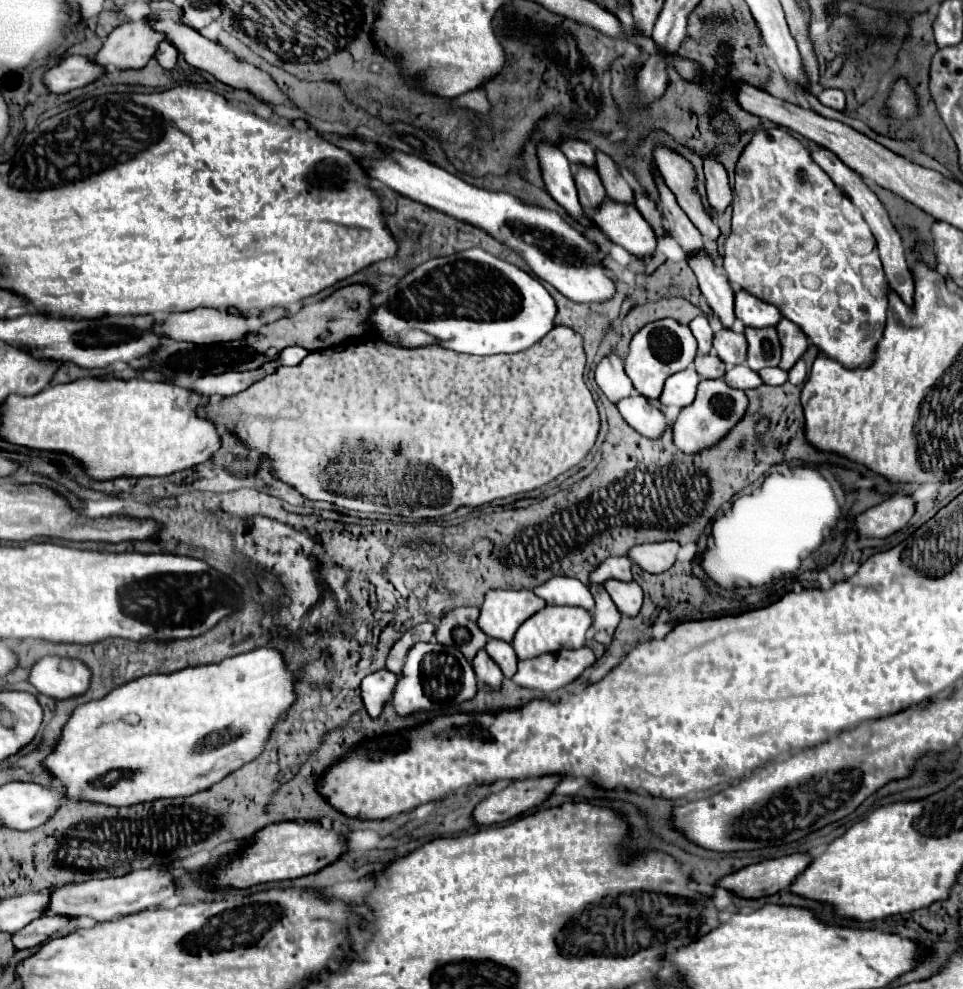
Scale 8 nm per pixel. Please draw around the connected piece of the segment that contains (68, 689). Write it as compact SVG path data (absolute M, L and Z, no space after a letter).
M46 656L32 666L30 684L34 684L42 694L66 700L88 692L92 680L92 670L74 658Z

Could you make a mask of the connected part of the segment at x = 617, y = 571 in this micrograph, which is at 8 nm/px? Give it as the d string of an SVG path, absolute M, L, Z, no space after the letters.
M626 556L618 558L606 558L592 574L590 580L592 584L604 584L606 580L622 580L622 582L632 582L632 572L630 572L630 560Z

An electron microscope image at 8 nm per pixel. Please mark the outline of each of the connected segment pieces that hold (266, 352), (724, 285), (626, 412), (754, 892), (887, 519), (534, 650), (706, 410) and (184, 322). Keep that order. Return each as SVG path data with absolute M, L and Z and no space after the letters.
M352 284L352 286L340 288L332 296L324 298L320 304L304 306L300 312L278 320L276 328L272 330L272 332L276 332L274 342L270 342L270 338L266 338L266 334L260 332L260 334L256 334L256 340L244 338L244 344L266 358L274 358L282 352L282 348L294 346L294 344L302 346L310 352L332 348L338 342L344 342L348 338L358 338L368 332L368 318L374 310L372 296L374 296L374 288L370 284Z
M698 250L694 254L688 254L686 260L692 272L696 274L700 290L712 312L722 320L724 328L734 328L734 290L730 280L716 272L712 254L708 254L706 250Z
M632 394L624 400L620 400L618 404L620 414L624 416L624 420L642 436L646 438L660 438L672 424L666 418L666 414L662 410L658 410L656 406L652 406L648 402L648 398L640 396L640 394Z
M794 852L750 864L730 876L724 876L718 886L744 898L762 898L786 890L810 864L812 856L808 852Z
M894 494L888 500L880 502L878 506L866 510L856 518L856 528L860 536L868 538L886 538L908 524L914 516L916 502L908 494Z
M546 606L544 610L540 610L540 614L532 616L528 622L524 622L524 626L520 626L520 630L516 632L516 638L512 640L512 646L518 660L536 658L542 654L556 654L558 650L576 650L584 646L584 638L590 624L592 624L592 616L584 608Z
M702 380L698 384L696 400L680 410L672 426L674 444L686 454L698 454L702 450L714 448L746 416L746 408L748 398L744 392L730 388L724 380Z
M196 308L190 312L172 314L164 320L164 326L160 326L160 330L164 330L164 334L172 334L168 336L172 340L196 344L240 340L250 332L246 316L214 308Z

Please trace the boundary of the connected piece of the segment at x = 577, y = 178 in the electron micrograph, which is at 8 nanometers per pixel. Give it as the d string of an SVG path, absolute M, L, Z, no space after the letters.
M574 164L574 182L576 182L576 188L578 188L578 198L580 198L580 204L584 206L584 212L586 214L592 214L592 210L602 202L606 200L606 190L600 182L600 176L598 172L592 168L592 166L586 166L586 164Z

